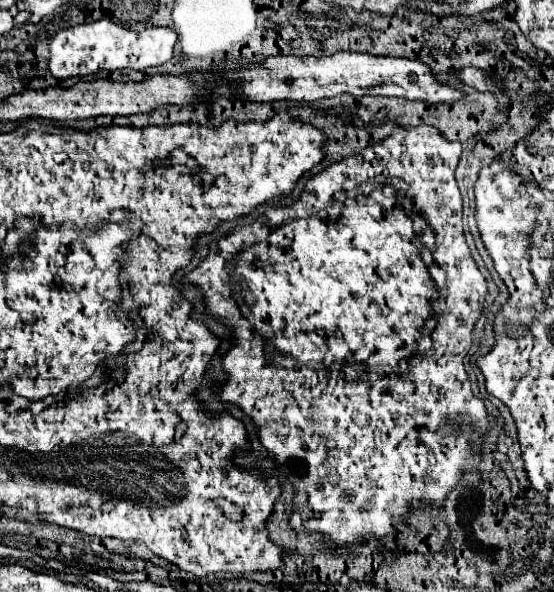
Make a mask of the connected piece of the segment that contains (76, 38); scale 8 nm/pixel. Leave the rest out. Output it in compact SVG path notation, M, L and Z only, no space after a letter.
M103 18L97 22L59 30L49 44L49 72L57 80L67 80L71 76L87 76L103 70L147 70L169 62L173 58L175 42L177 34L169 28L149 28L143 32L133 32Z

